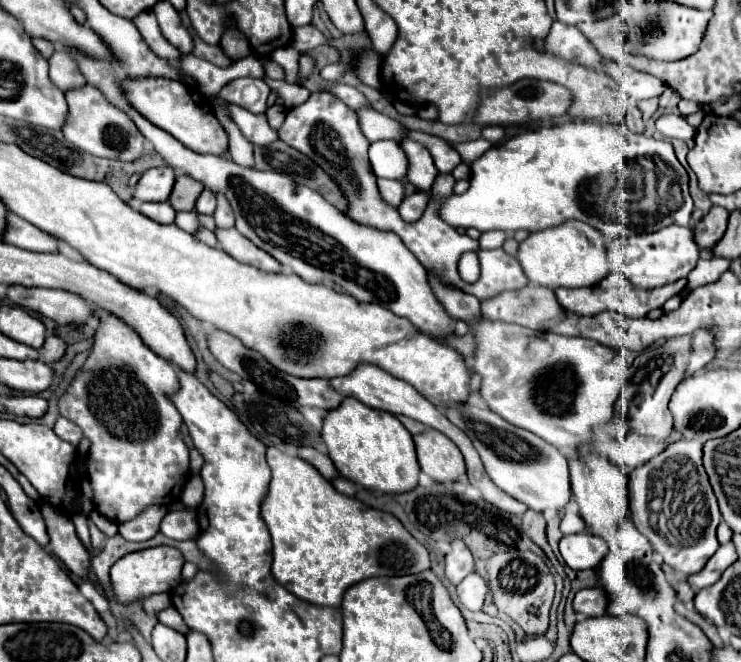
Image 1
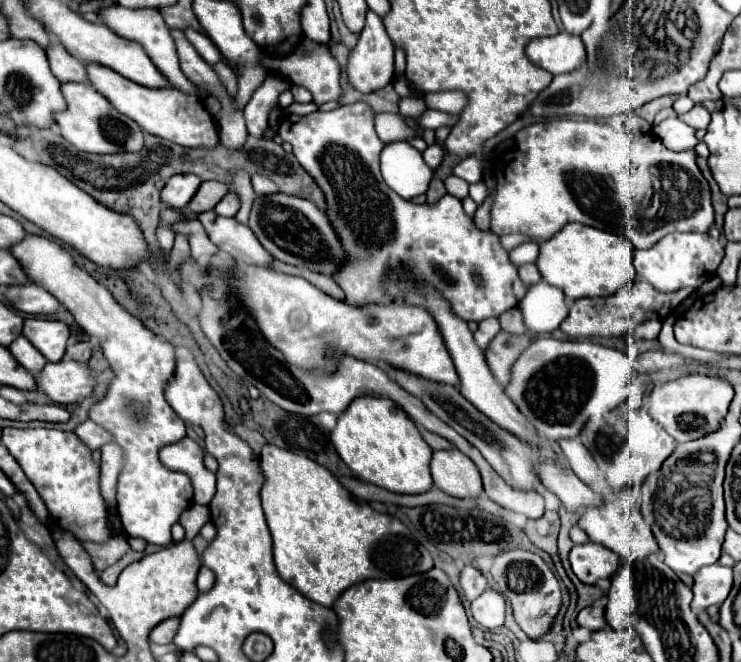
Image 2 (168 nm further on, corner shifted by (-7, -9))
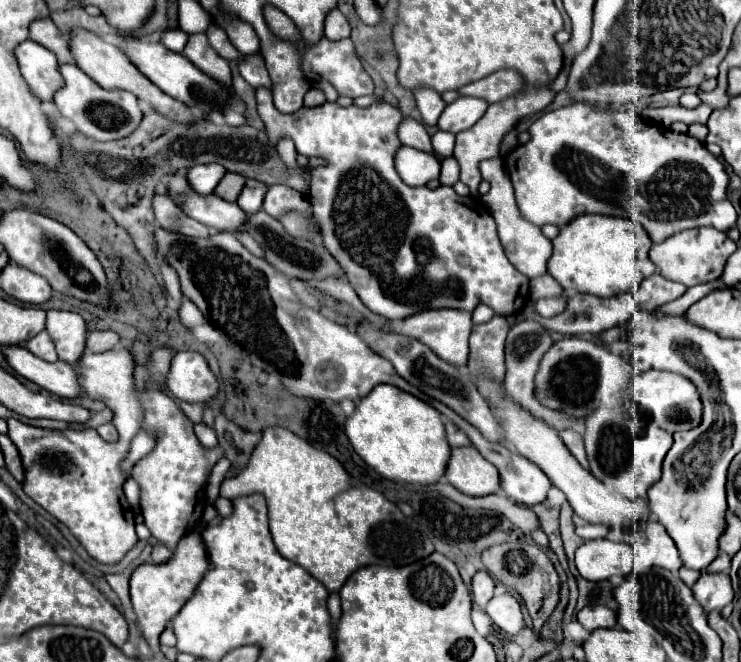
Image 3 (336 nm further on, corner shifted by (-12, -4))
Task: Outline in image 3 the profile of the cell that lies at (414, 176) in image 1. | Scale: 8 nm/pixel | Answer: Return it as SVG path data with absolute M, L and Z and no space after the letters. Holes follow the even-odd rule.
M438 130L432 136L432 146L434 146L434 150L438 154L452 156L452 150L454 150L454 134L452 132L444 132L444 130Z

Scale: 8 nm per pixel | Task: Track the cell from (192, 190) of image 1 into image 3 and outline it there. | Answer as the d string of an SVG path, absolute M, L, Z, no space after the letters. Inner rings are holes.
M226 172L224 178L220 180L220 184L216 186L214 194L220 196L220 198L224 198L224 200L228 200L228 202L234 202L236 196L240 194L240 188L244 188L244 182L246 180L242 176L236 176L232 172Z

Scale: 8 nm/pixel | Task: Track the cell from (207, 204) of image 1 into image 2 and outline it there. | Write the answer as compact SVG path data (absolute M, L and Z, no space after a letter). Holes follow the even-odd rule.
M229 191L229 193L219 201L219 205L215 207L215 213L217 213L217 215L223 215L223 217L235 217L235 213L239 211L239 207L241 207L241 201L239 201L237 193Z

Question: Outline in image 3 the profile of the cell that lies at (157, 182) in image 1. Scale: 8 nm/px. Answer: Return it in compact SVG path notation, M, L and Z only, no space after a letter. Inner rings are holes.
M204 164L204 166L190 168L186 178L194 192L206 196L206 194L212 194L212 190L216 188L216 184L222 180L224 174L226 174L224 168L220 168L218 164Z

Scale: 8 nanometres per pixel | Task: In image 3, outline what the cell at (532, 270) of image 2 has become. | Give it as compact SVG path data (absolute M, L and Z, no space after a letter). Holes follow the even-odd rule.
M544 274L530 280L530 294L532 298L544 298L544 296L558 296L562 294L562 290L560 284L556 284L556 280L550 274Z

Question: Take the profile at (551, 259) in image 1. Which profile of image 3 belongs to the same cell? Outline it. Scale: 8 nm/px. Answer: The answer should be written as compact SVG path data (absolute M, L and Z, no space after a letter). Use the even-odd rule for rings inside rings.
M582 214L568 222L552 240L552 256L548 272L568 294L588 292L596 296L616 296L640 286L640 282L656 272L648 258L650 240L636 220Z

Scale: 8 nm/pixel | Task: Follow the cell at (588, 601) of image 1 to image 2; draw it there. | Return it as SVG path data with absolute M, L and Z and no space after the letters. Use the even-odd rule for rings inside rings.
M595 605L585 607L577 615L579 627L585 627L589 631L597 631L606 626L605 610Z

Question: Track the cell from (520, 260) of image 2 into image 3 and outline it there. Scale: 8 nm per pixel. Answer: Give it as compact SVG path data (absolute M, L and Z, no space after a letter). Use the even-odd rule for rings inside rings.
M496 158L496 160L482 160L478 168L480 168L482 178L490 182L490 200L484 200L484 202L490 208L492 218L496 220L500 242L504 246L504 252L506 252L508 260L528 278L546 274L546 262L548 262L548 258L552 254L552 244L540 232L540 228L536 228L534 224L528 224L526 220L520 220L520 212L516 212L516 200L514 200L512 184L508 180L508 172L506 172L502 160L500 158Z

